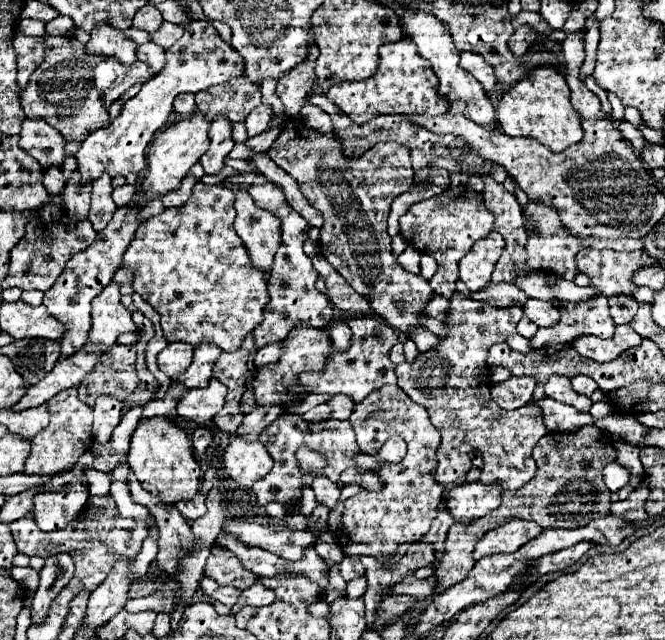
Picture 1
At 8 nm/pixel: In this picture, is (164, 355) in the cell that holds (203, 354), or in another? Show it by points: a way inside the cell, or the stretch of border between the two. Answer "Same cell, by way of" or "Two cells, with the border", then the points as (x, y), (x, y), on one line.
Two cells, with the border (173, 378), (173, 376), (176, 376), (177, 374), (182, 374), (192, 364), (193, 346)

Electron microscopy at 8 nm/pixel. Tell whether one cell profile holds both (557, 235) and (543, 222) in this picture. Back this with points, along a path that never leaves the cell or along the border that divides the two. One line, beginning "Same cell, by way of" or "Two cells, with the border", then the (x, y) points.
Same cell, by way of (551, 229)

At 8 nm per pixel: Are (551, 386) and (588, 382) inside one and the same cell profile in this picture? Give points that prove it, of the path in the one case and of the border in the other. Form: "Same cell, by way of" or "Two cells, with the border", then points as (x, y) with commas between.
Two cells, with the border (571, 380), (572, 387), (574, 388), (574, 391), (576, 391), (576, 393), (580, 393), (580, 395), (585, 395), (586, 397), (590, 398)

